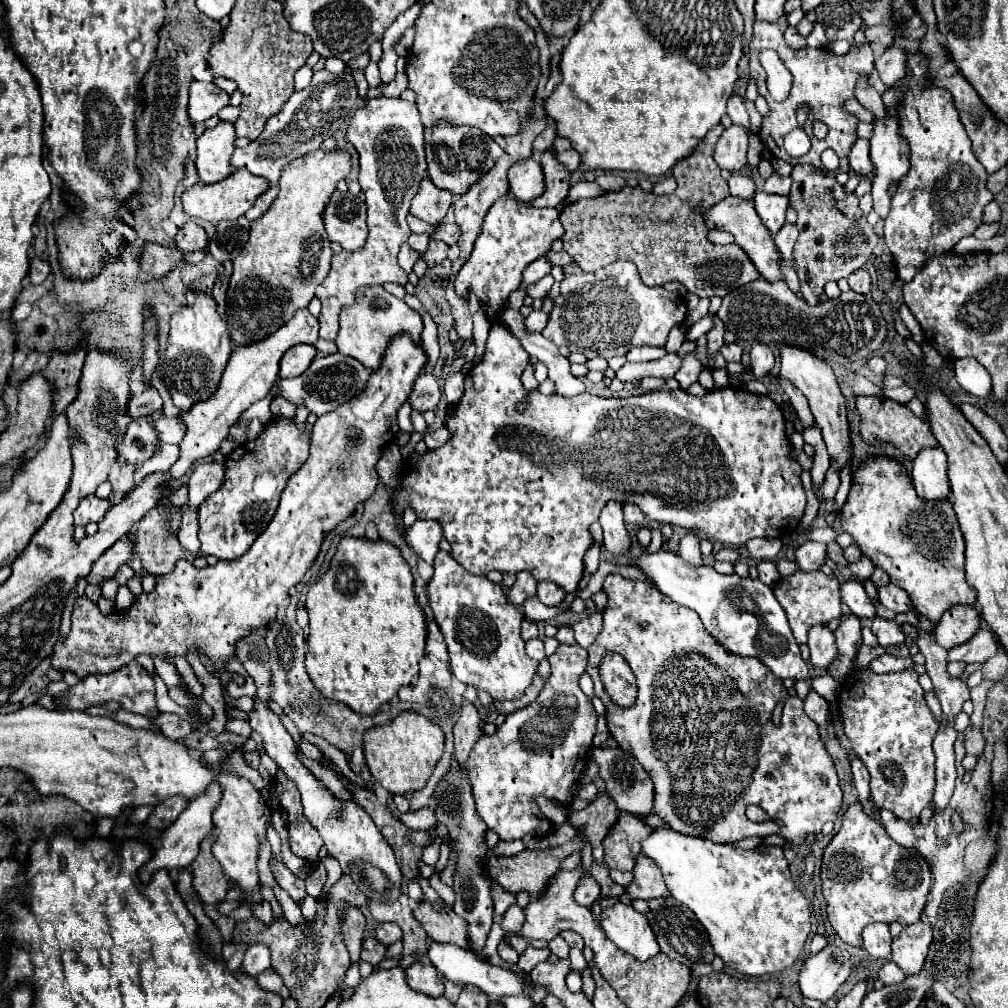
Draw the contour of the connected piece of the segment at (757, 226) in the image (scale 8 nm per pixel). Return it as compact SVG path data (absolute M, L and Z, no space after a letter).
M726 197L724 201L720 201L718 205L714 205L712 209L706 211L706 221L708 221L708 227L728 231L728 233L734 235L736 243L750 257L750 261L754 263L754 267L758 269L762 279L766 279L768 283L784 281L784 275L782 275L782 269L780 269L778 247L774 245L774 239L772 239L770 231L762 225L762 221L760 221L760 217L758 217L758 213L754 209L754 201L742 201L738 197Z

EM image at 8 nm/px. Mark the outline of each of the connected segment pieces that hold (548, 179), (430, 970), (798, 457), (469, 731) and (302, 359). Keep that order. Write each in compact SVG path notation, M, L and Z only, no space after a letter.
M546 151L542 155L540 165L542 165L542 171L544 171L546 189L540 197L530 201L530 205L532 207L558 207L558 205L564 203L564 199L568 195L568 189L570 189L568 175L570 175L570 171L564 165L560 165L554 159L554 153L550 153L550 151Z
M416 961L406 969L406 981L414 991L426 993L430 997L440 997L444 993L442 977L430 961Z
M792 445L790 456L799 463L803 470L810 470L812 468L812 458L809 458L803 449L797 449Z
M464 701L462 703L462 715L454 725L454 759L460 765L466 763L468 753L474 747L474 743L480 739L480 735L482 735L480 713L470 701Z
M294 345L294 349L288 349L280 361L280 377L302 375L310 367L314 355L316 349L312 345Z

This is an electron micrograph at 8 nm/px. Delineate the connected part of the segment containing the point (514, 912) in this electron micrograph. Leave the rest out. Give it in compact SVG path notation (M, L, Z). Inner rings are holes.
M514 903L503 915L501 927L507 935L517 935L524 921L525 914L523 909L517 903Z

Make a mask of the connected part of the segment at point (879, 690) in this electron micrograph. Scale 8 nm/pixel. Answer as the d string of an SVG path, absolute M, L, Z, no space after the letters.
M870 667L854 671L846 679L846 691L840 695L838 709L844 723L844 733L852 741L854 753L862 759L870 773L870 799L878 809L890 809L902 821L918 821L922 809L930 803L934 793L934 751L932 741L938 731L938 723L924 701L924 689L918 683L918 673L906 669L900 673L876 675Z

